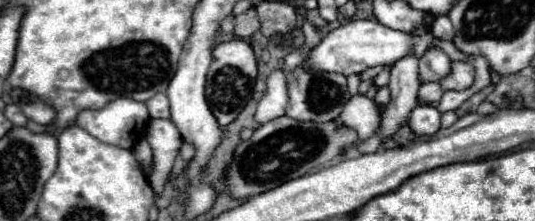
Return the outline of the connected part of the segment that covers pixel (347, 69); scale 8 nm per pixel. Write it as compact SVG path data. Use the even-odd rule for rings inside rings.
M350 20L350 22L340 24L338 28L330 30L322 38L322 42L310 52L310 56L304 60L304 66L306 66L306 70L326 70L326 72L338 72L338 74L350 76L350 74L360 74L362 70L372 68L372 66L392 66L394 62L398 62L400 58L406 58L406 56L422 58L424 52L430 48L440 48L454 62L472 60L472 56L458 50L454 46L454 42L436 38L432 32L408 34L408 32L400 32L400 30L382 26L376 20Z

